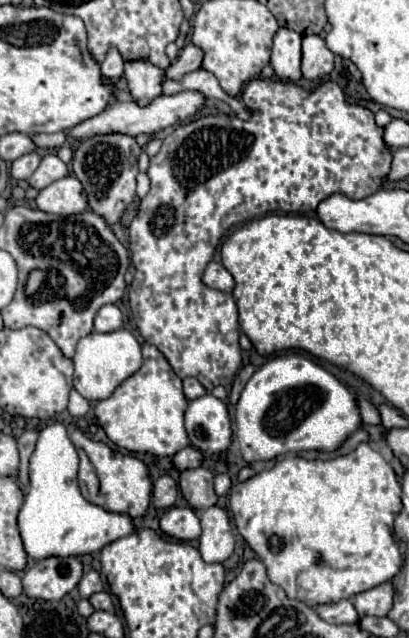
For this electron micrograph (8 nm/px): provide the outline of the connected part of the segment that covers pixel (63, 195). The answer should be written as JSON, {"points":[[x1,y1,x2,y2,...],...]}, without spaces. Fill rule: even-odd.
{"points":[[65,176,47,188,43,188,37,196,37,208,49,214,71,216,85,212,89,208,85,190,75,176]]}

